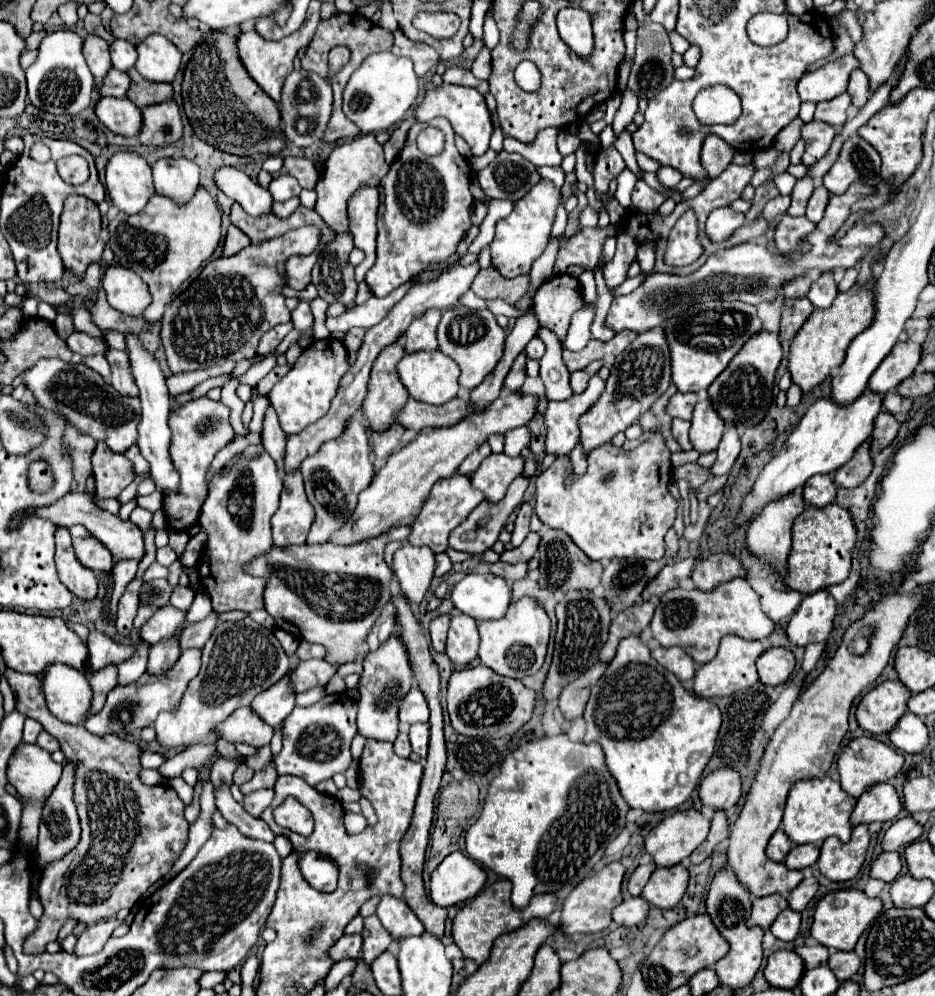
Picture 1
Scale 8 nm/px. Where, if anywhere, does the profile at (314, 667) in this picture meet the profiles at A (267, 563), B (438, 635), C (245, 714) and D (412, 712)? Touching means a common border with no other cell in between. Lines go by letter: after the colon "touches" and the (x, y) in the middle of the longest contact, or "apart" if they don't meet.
A: touches (330, 663)
B: apart
C: apart
D: apart

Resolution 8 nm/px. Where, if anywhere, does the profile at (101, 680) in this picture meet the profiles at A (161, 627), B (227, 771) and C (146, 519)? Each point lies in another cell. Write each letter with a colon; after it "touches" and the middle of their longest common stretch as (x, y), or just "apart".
A: apart
B: apart
C: apart

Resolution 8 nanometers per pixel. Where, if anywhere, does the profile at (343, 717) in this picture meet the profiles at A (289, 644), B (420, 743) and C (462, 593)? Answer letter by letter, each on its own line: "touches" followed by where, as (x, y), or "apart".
A: apart
B: apart
C: apart

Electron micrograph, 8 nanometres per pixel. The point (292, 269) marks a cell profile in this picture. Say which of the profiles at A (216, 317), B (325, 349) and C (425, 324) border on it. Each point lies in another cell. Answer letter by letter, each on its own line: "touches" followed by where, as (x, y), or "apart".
A: touches (301, 254)
B: apart
C: apart

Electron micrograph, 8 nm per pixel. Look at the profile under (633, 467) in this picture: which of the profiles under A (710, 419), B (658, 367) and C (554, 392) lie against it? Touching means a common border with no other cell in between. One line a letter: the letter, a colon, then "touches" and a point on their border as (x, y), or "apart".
A: apart
B: touches (598, 447)
C: apart

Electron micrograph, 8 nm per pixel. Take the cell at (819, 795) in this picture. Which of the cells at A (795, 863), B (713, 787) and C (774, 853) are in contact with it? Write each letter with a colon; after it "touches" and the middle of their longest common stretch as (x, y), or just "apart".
A: touches (806, 843)
B: apart
C: touches (786, 835)

